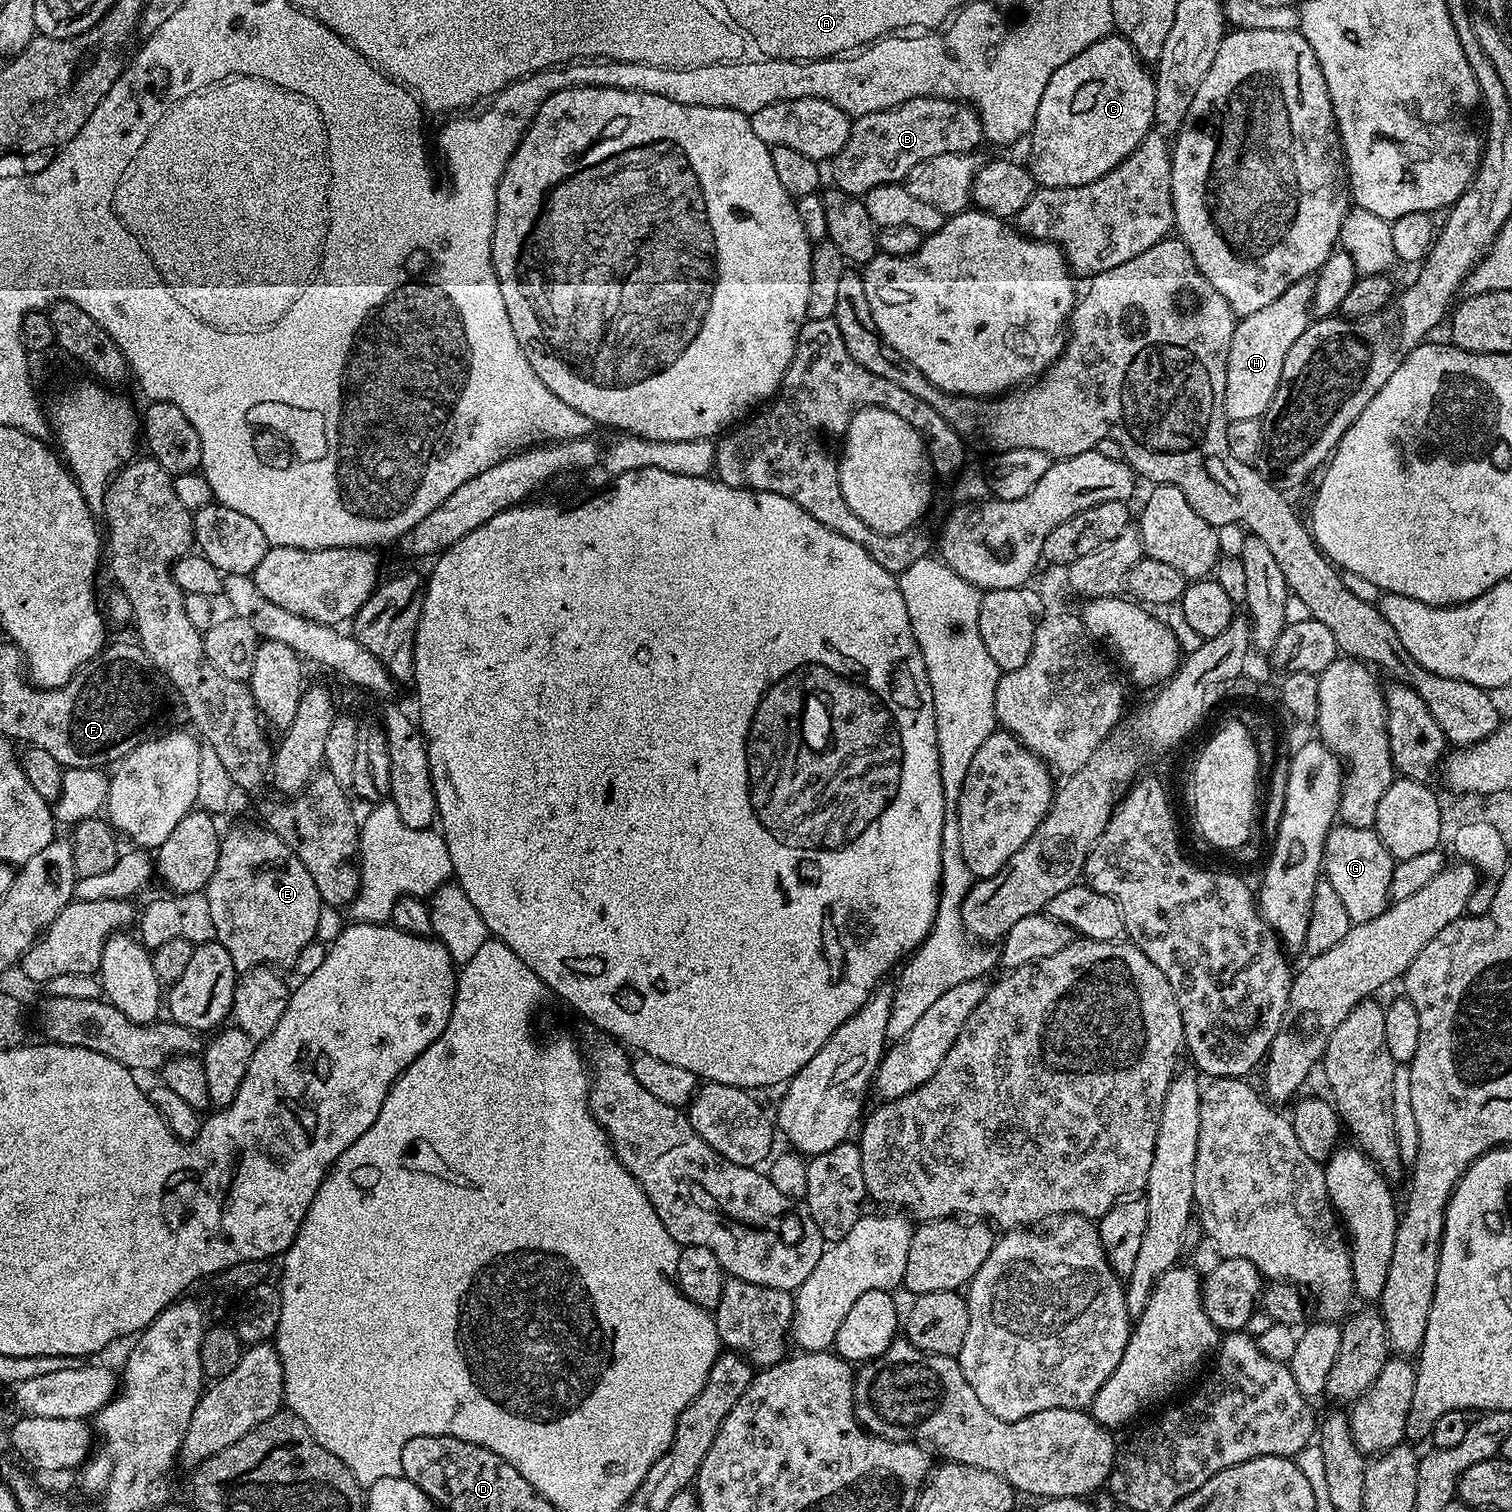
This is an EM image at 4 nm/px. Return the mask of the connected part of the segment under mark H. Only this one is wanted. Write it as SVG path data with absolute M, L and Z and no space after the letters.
M1311 279L1294 282L1270 306L1237 319L1234 338L1230 338L1230 358L1226 366L1226 394L1224 413L1229 421L1254 419L1259 421L1267 412L1280 385L1282 362L1290 354L1290 346L1302 338L1310 323L1310 305L1315 292Z

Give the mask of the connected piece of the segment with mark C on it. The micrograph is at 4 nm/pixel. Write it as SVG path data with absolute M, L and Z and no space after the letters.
M1109 34L1104 36L1098 42L1094 42L1090 46L1086 46L1086 50L1082 50L1082 54L1078 54L1074 58L1070 58L1070 62L1066 62L1066 66L1058 66L1058 70L1054 70L1054 74L1050 78L1050 82L1046 82L1046 90L1042 90L1042 98L1038 102L1038 110L1036 111L1036 119L1032 121L1032 131L1028 144L1028 160L1026 159L1026 167L1028 173L1036 181L1041 188L1069 188L1070 186L1086 186L1090 182L1094 182L1098 178L1102 178L1110 170L1114 170L1114 166L1118 166L1118 162L1122 162L1136 147L1142 142L1142 138L1146 133L1153 131L1156 124L1156 115L1154 114L1154 98L1156 94L1156 82L1151 71L1146 69L1145 61L1141 60L1138 53L1130 46L1130 42L1125 40L1119 34Z

